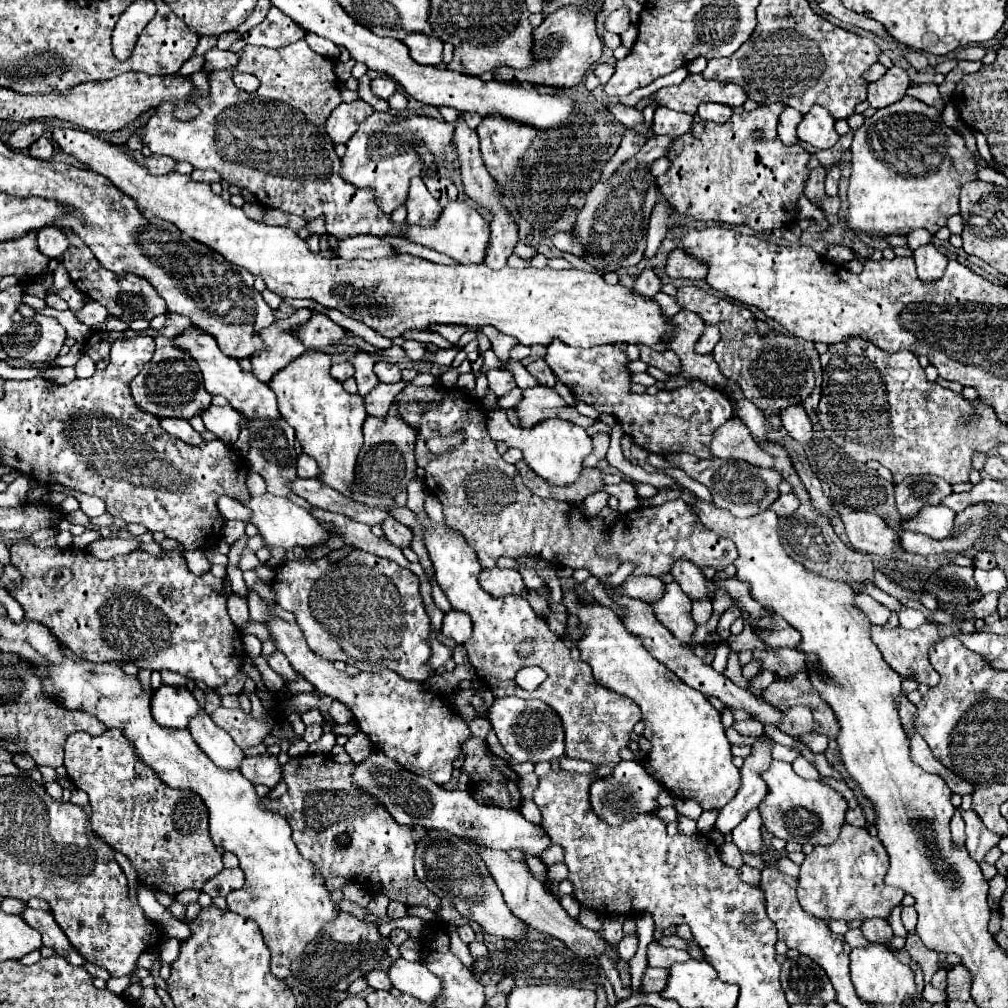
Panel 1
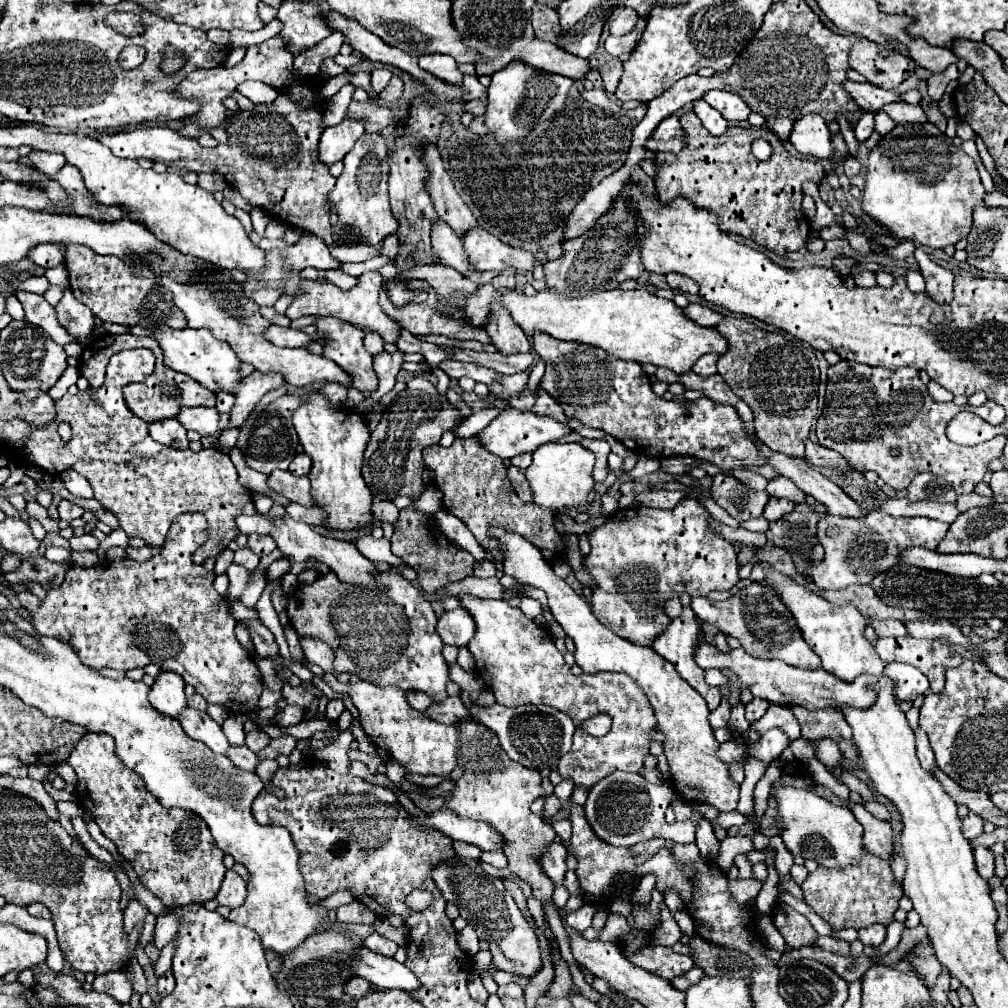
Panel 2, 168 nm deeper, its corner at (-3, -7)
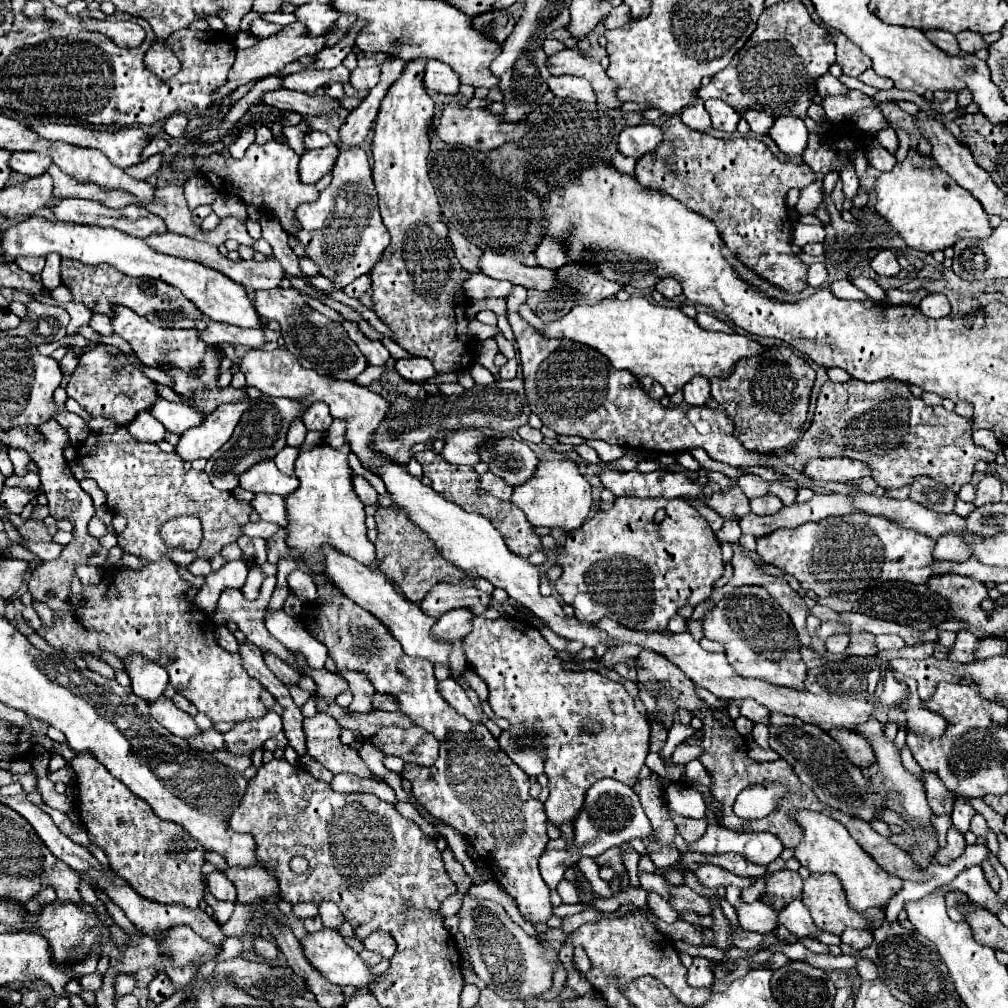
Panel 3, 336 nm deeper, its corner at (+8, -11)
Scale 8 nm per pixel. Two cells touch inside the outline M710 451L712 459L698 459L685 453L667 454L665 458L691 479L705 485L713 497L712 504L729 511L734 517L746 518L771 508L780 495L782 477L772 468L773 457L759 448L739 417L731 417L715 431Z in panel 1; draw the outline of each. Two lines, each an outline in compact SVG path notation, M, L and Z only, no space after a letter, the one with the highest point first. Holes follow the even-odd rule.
M737 416L715 431L710 451L713 457L745 461L757 468L772 468L774 465L773 457L759 448L745 423Z
M673 453L665 456L675 468L685 471L687 476L705 485L710 491L712 504L729 511L734 517L746 518L770 509L773 501L779 497L779 486L782 481L773 468L757 468L745 461L725 460L718 457L698 459L694 455Z

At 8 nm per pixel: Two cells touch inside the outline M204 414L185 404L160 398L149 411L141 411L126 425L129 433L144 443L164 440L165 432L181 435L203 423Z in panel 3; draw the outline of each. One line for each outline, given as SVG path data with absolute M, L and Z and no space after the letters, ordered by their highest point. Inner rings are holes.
M163 398L158 399L149 412L163 424L166 431L178 435L199 426L204 419L204 414L201 414L198 409Z
M141 411L132 423L126 425L129 433L144 443L155 443L164 440L166 428L159 420L155 419L149 411Z

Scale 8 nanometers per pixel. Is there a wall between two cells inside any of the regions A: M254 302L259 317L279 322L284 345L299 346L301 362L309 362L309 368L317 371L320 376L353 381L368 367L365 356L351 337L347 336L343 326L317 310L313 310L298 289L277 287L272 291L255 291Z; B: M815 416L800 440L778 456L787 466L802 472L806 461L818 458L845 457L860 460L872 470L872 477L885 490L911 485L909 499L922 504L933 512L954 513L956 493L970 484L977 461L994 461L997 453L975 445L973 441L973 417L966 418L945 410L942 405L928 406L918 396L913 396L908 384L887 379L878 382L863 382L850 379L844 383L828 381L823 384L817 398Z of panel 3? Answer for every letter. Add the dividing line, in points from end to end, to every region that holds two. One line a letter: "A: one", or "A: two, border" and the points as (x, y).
A: one
B: two, border (909, 484), (919, 475), (927, 475), (943, 483), (955, 493)

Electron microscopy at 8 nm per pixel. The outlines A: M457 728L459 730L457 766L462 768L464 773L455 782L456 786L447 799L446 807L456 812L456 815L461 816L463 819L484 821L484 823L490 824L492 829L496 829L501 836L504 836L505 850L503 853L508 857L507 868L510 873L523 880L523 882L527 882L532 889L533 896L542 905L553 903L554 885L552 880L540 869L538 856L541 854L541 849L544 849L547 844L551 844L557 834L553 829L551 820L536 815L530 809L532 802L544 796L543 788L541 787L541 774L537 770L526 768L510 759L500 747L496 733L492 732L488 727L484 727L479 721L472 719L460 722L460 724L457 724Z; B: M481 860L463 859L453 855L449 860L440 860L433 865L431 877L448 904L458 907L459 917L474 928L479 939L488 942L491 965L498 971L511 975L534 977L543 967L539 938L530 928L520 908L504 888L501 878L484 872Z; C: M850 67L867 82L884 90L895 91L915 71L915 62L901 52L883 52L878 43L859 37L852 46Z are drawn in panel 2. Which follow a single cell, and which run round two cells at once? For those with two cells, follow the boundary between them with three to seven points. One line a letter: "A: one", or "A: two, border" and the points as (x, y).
A: one
B: one
C: one

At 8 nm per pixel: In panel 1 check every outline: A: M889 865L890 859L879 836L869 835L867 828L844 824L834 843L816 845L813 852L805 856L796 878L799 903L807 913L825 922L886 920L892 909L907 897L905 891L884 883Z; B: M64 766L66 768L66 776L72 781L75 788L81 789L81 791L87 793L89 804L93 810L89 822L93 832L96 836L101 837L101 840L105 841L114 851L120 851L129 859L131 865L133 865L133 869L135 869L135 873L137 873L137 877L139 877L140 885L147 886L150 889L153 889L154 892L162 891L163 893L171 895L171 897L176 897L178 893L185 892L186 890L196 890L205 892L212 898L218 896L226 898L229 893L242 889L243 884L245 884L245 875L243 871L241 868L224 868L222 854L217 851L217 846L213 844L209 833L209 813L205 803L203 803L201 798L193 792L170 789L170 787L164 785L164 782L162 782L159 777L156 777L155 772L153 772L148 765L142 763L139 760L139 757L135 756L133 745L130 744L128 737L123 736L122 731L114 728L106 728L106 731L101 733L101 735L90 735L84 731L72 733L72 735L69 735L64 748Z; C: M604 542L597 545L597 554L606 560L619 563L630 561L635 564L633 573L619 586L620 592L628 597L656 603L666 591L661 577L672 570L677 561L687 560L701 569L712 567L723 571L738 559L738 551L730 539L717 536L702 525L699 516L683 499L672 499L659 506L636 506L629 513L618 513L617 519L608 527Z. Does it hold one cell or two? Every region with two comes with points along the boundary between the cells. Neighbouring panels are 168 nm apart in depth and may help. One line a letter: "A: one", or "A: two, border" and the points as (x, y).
A: one
B: two, border (224, 868), (212, 876), (201, 887), (201, 891)
C: two, border (631, 574), (651, 575), (660, 578)

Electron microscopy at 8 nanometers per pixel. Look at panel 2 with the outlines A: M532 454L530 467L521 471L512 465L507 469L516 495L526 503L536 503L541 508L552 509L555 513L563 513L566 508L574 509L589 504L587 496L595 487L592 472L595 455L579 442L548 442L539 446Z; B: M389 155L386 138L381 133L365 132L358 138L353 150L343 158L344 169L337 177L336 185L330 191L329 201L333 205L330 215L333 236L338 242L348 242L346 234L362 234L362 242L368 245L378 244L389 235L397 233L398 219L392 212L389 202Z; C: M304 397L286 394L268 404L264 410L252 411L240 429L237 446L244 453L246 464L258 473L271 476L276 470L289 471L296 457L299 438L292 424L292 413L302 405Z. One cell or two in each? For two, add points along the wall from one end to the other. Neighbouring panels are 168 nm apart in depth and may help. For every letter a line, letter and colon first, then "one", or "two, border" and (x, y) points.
A: two, border (525, 471), (524, 474), (531, 490), (533, 502)
B: one
C: one

